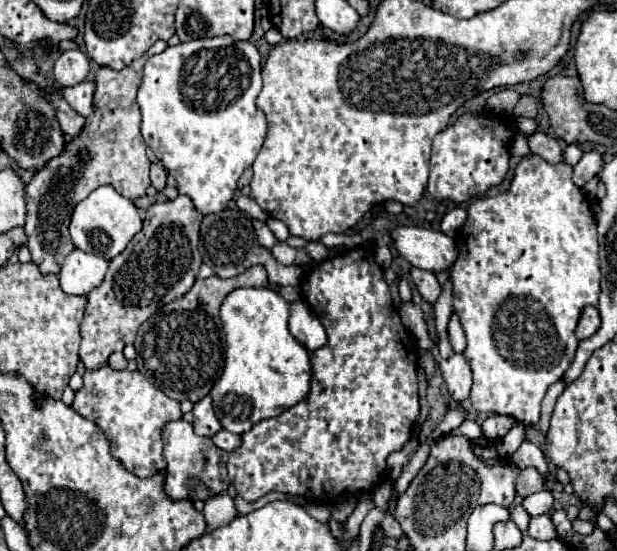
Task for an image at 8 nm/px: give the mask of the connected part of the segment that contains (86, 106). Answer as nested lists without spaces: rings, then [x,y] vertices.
[[[83,81],[75,87],[63,89],[65,101],[83,117],[89,117],[93,113],[93,93],[95,93],[95,83]]]

